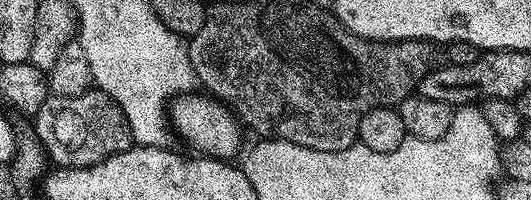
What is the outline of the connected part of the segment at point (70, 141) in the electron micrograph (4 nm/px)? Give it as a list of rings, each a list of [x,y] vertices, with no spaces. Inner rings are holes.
[[[97,89],[76,97],[51,95],[33,116],[32,130],[42,142],[49,162],[58,167],[91,167],[132,145],[130,126],[112,97]]]

